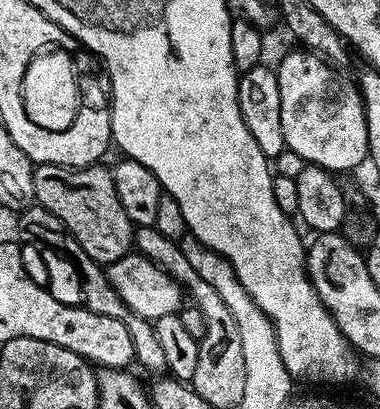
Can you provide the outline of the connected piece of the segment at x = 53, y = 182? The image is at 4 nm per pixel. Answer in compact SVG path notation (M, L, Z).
M96 163L86 165L84 169L67 169L63 165L35 165L33 175L35 201L53 211L53 215L57 215L57 219L69 227L69 235L81 243L81 251L104 267L132 252L135 240L135 229L129 215L125 215L121 199L117 199L111 169L105 166Z

